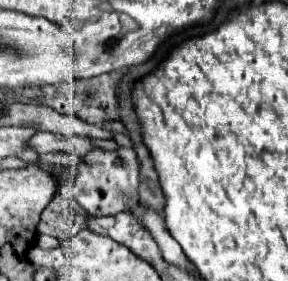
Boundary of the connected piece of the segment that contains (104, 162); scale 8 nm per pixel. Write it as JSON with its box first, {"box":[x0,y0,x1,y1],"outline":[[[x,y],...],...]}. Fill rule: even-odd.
{"box":[72,146,140,216],"outline":[[[120,146],[116,152],[94,150],[78,168],[80,176],[72,182],[72,194],[90,216],[114,216],[120,212],[130,212],[138,204],[140,160],[132,148]]]}

